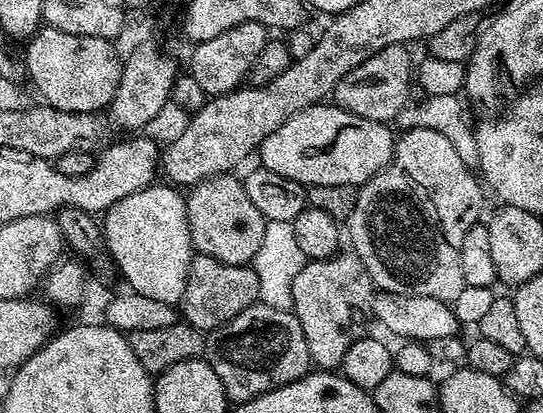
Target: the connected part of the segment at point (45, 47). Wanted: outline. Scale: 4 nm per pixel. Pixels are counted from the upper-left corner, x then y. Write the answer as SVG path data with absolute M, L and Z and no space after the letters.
M46 24L26 39L27 51L21 57L25 74L31 77L39 89L44 103L61 112L93 114L110 107L119 87L123 62L115 51L116 43L101 36L77 36L73 32L61 32Z

